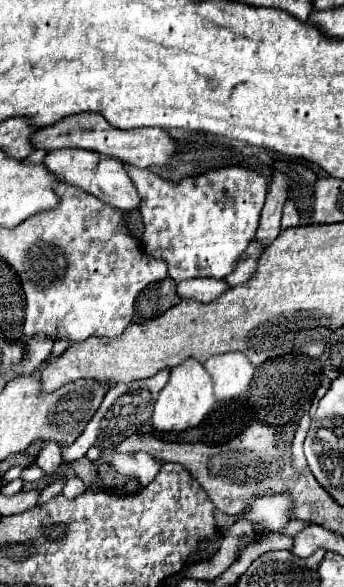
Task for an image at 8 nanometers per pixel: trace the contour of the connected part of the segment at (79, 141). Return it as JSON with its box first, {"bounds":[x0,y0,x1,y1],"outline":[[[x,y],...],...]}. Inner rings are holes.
{"bounds":[31,114,175,168],"outline":[[[77,114],[61,120],[55,126],[47,126],[37,130],[31,136],[31,146],[39,150],[57,150],[57,148],[83,148],[83,150],[93,150],[103,156],[117,158],[125,164],[137,166],[137,168],[149,168],[153,164],[163,166],[169,162],[169,158],[175,152],[175,140],[159,128],[143,128],[143,130],[119,130],[111,126],[101,114]]]}

